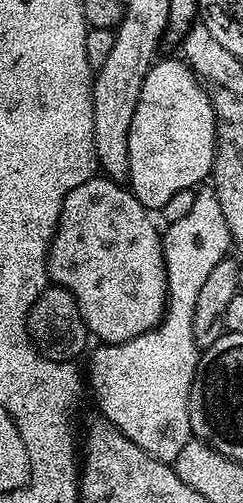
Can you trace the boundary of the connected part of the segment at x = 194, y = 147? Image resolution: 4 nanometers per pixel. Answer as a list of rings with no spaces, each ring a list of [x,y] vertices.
[[[164,58],[152,63],[134,120],[130,120],[130,172],[127,185],[139,202],[152,198],[144,206],[149,212],[160,212],[166,200],[183,189],[196,188],[212,172],[216,155],[216,113],[205,83],[187,62]]]

